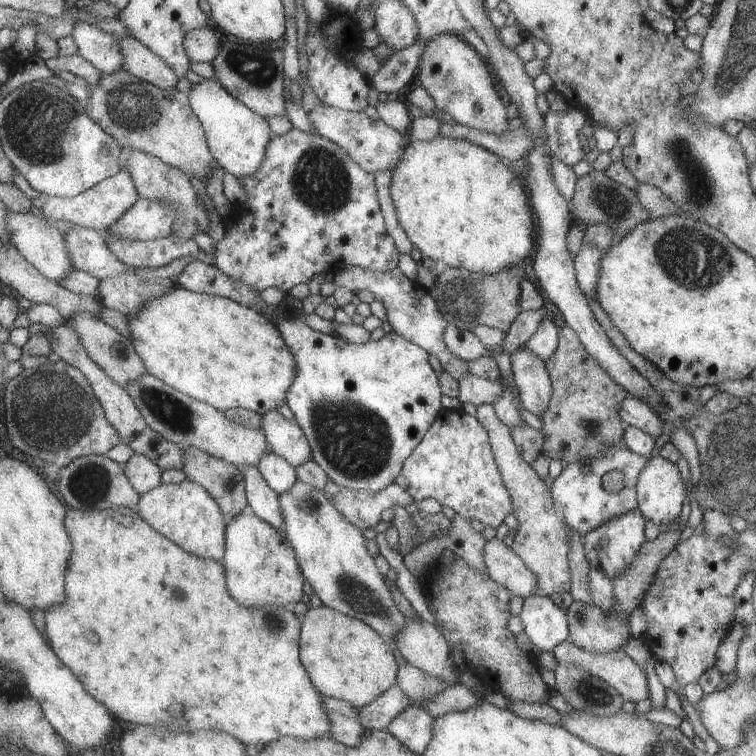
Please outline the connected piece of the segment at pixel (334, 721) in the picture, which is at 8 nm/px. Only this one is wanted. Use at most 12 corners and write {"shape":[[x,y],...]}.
{"shape":[[333,697],[323,704],[331,736],[357,746],[366,732],[358,709]]}

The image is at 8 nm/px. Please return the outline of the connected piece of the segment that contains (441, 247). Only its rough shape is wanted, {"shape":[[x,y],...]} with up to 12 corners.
{"shape":[[461,139],[407,140],[389,196],[427,262],[533,250],[523,181]]}

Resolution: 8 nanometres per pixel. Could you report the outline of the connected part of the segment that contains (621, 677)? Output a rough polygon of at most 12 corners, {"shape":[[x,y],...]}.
{"shape":[[565,640],[551,650],[617,690],[645,700],[647,678],[623,650],[591,653]]}

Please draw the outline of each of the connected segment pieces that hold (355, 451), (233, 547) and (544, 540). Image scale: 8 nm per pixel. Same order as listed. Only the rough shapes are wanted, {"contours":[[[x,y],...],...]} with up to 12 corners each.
{"contours":[[[199,259],[176,283],[267,316],[286,404],[346,489],[395,482],[441,411],[425,350],[344,342]],[[246,511],[226,526],[229,590],[290,608],[305,573],[293,543]],[[492,405],[476,406],[533,595],[569,591],[570,528]]]}

